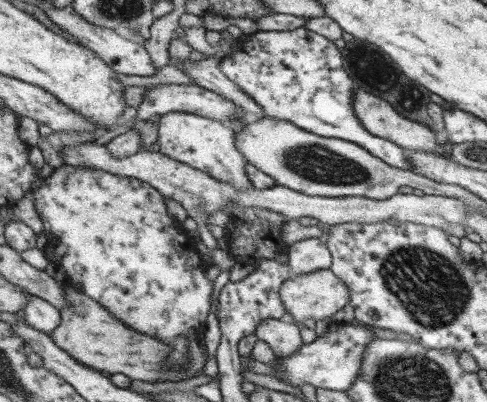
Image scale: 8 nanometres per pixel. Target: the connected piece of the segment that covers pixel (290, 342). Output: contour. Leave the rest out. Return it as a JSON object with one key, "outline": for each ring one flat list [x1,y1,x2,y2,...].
{"outline":[[265,319,255,326,253,335,266,342,275,357,285,358,297,352,297,348,301,348,303,344,299,328,299,325,289,319]]}

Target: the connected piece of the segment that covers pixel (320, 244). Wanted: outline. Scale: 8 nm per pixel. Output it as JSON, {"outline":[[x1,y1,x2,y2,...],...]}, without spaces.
{"outline":[[307,238,291,243,286,249,286,255,291,275,327,269,331,263,325,242,318,238]]}

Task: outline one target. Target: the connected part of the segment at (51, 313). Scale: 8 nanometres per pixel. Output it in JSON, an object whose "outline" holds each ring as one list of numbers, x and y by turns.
{"outline":[[27,293,27,300,19,315,24,322,47,335,59,324,60,314,58,308,51,306,42,298,29,295]]}

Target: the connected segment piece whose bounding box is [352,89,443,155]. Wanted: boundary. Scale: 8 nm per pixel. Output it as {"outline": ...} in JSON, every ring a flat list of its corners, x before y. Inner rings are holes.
{"outline":[[355,89,352,110,361,127,373,136,389,140,389,142,407,150,407,152,424,150,424,152,435,152,435,154,443,155,442,142,438,141,434,130,429,130,417,122,406,120,399,113,394,112,385,100,377,98,377,96,373,96,363,91,363,89]]}

